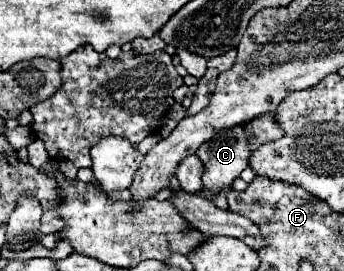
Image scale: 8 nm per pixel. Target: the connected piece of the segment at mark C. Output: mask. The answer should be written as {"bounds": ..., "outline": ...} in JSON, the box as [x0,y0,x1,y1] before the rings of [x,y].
{"bounds":[198,125,250,195],"outline":[[[240,125],[216,133],[198,151],[198,159],[204,163],[202,191],[216,195],[232,185],[232,181],[248,167],[250,149],[246,145],[246,133]]]}

